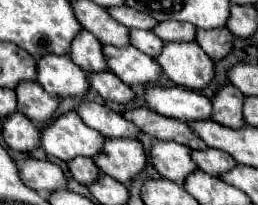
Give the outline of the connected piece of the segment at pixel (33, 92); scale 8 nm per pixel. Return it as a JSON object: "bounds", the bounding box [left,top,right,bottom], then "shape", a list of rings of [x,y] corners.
{"bounds":[16,82,58,126],"shape":[[[38,82],[18,84],[16,94],[18,94],[18,110],[24,116],[36,120],[40,126],[52,122],[54,112],[58,110],[58,98],[54,98],[44,88],[40,88]]]}

